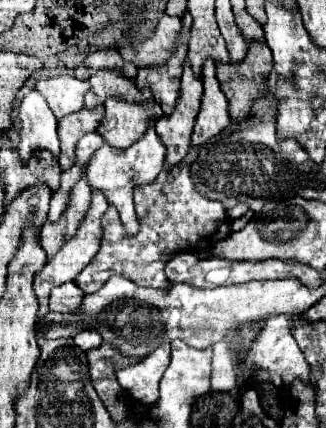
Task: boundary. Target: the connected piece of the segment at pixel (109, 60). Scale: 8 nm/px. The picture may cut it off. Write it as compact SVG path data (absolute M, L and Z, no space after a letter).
M108 49L108 51L90 53L84 59L84 67L78 67L74 71L74 77L76 79L88 79L88 77L92 77L92 73L96 73L96 69L120 69L120 73L124 73L124 77L132 77L132 81L138 75L138 69L132 63L126 63L118 51Z

